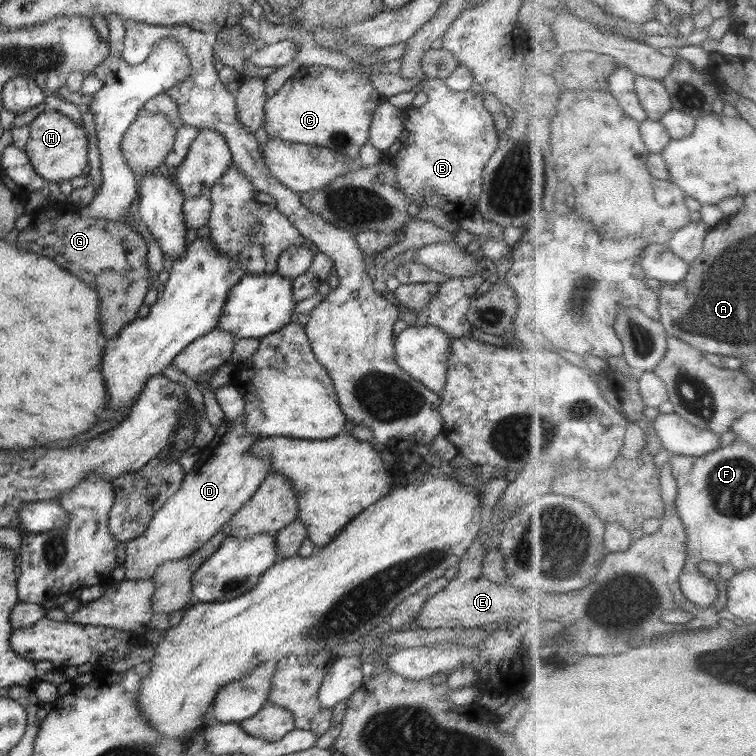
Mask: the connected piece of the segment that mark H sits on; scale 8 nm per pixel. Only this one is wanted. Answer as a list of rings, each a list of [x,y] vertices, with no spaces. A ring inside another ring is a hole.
[[[46,108],[29,124],[30,137],[24,150],[34,171],[47,182],[62,183],[89,174],[88,137],[84,126],[54,109]]]

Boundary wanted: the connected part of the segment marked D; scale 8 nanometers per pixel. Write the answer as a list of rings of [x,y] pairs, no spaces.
[[[241,414],[234,421],[224,421],[216,430],[215,440],[207,447],[208,455],[204,456],[191,471],[183,476],[178,492],[168,498],[168,502],[153,514],[148,528],[135,539],[125,543],[125,559],[121,564],[128,580],[151,579],[156,569],[165,562],[183,559],[198,550],[205,542],[225,527],[225,524],[235,515],[258,490],[260,483],[268,476],[269,460],[254,456],[249,448],[260,442],[262,437],[250,435],[244,427],[245,414]]]

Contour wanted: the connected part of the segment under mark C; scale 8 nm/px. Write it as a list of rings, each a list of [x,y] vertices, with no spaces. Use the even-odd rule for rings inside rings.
[[[316,65],[312,68],[304,68],[300,73],[290,77],[283,86],[278,89],[278,91],[273,96],[267,96],[265,105],[264,105],[264,118],[263,124],[266,130],[266,134],[269,138],[276,137],[284,142],[292,143],[304,143],[319,147],[328,147],[333,151],[339,152],[340,154],[348,155],[353,159],[356,159],[359,155],[360,149],[369,141],[369,126],[372,120],[373,112],[375,108],[382,102],[388,100],[388,97],[380,94],[372,85],[371,80],[369,80],[369,75],[360,73],[358,71],[340,71],[324,65]]]

